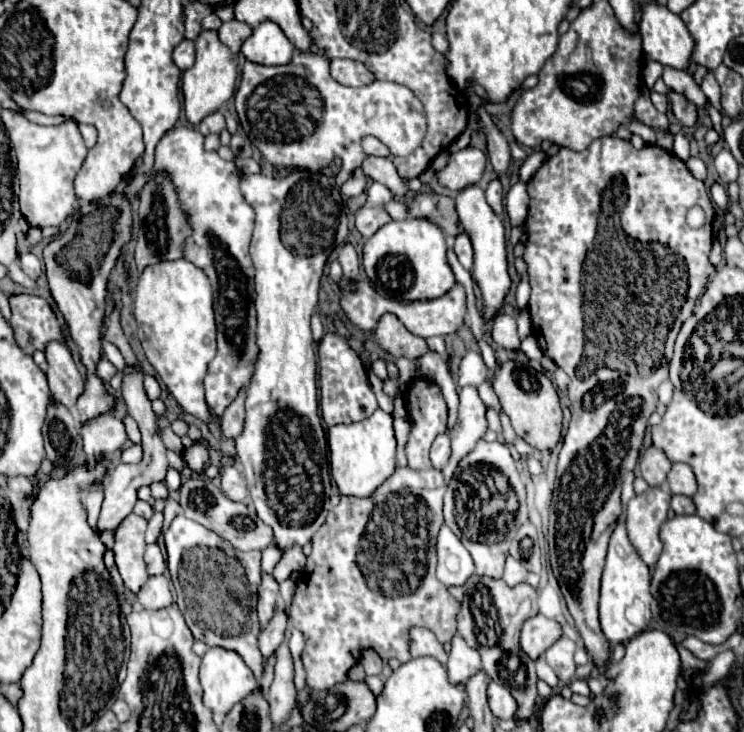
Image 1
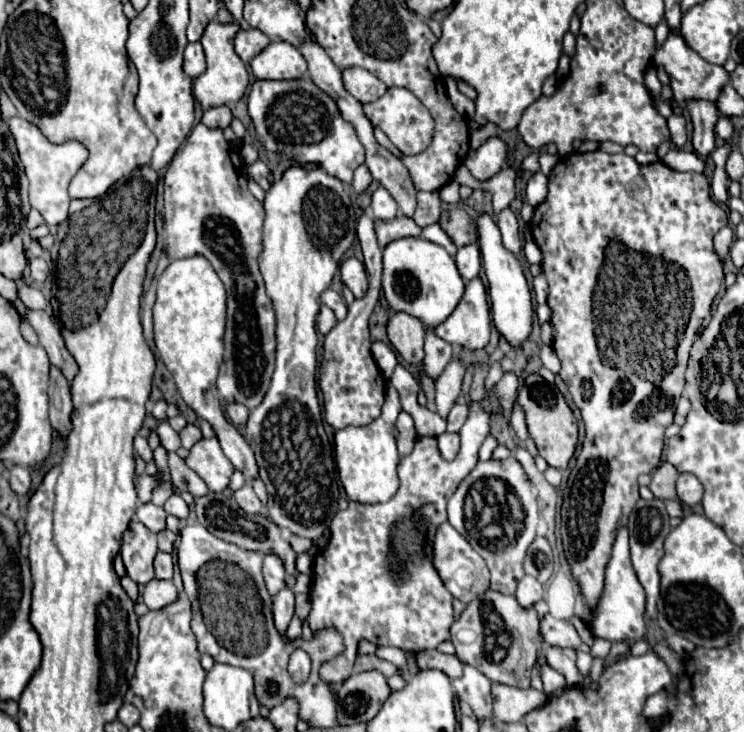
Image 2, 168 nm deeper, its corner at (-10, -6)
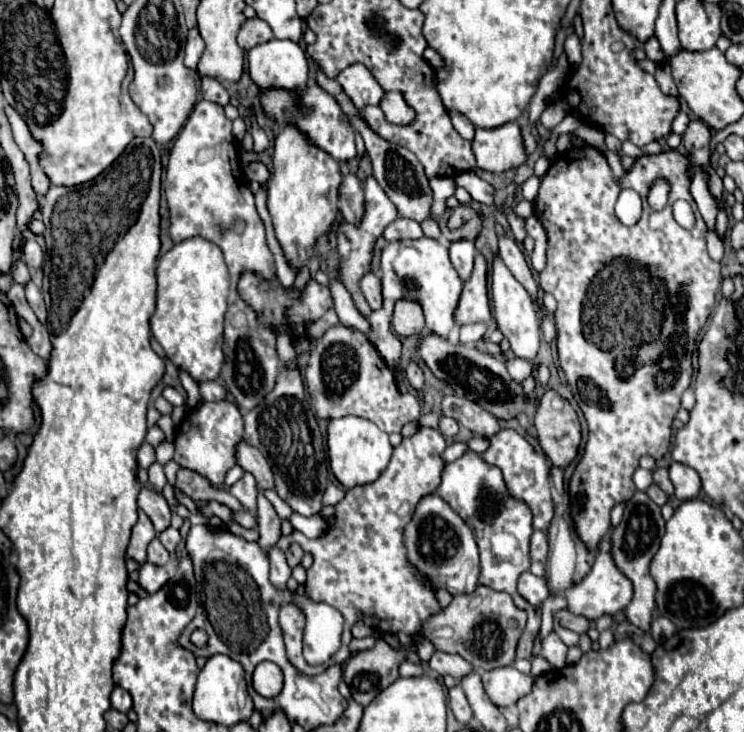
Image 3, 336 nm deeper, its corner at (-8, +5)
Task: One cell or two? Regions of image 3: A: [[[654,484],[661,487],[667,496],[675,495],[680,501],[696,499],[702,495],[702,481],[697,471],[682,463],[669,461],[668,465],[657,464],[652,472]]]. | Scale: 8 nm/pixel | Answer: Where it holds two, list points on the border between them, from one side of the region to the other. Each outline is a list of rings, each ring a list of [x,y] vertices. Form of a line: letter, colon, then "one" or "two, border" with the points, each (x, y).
A: two, border (668, 465), (668, 478), (672, 482), (674, 493)

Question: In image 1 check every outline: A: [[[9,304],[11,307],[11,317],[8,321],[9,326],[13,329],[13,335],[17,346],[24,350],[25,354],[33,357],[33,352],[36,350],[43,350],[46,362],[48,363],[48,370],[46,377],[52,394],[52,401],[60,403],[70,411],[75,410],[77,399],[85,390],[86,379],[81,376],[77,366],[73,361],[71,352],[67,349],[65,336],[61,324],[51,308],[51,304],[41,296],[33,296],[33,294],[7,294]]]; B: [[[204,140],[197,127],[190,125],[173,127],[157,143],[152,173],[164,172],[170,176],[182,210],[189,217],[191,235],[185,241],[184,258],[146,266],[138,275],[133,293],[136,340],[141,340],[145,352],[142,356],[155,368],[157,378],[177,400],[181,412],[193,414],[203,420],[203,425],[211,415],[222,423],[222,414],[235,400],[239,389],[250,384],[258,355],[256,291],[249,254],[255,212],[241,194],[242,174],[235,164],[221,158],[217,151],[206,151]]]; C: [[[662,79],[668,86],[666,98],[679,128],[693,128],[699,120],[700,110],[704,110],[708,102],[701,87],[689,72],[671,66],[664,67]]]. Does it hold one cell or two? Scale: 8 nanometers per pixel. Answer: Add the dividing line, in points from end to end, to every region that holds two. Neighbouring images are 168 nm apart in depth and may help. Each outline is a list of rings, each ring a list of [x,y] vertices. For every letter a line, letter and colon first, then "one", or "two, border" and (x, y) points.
A: two, border (65, 345), (56, 340), (49, 341), (45, 345), (44, 351)
B: two, border (184, 256), (206, 275), (211, 286), (216, 349), (202, 379), (204, 400), (211, 414)
C: two, border (668, 89), (674, 89), (682, 93), (700, 109)

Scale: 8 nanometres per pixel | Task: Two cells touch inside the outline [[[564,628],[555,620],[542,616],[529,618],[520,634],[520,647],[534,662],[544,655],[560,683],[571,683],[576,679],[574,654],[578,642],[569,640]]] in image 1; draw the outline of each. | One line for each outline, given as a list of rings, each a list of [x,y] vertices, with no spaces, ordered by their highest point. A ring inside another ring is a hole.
[[[537,613],[524,623],[520,634],[520,647],[534,662],[564,634],[566,632],[558,622]]]
[[[568,634],[561,635],[557,642],[544,652],[544,658],[553,669],[560,683],[571,683],[576,679],[576,665],[574,662],[574,654],[576,652],[578,642],[575,644],[573,640],[569,640]]]

